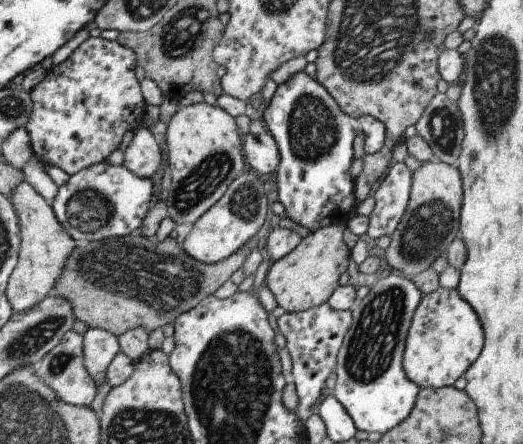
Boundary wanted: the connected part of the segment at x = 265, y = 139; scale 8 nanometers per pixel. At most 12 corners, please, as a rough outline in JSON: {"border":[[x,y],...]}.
{"border":[[260,117],[239,137],[247,169],[262,178],[280,162]]}

